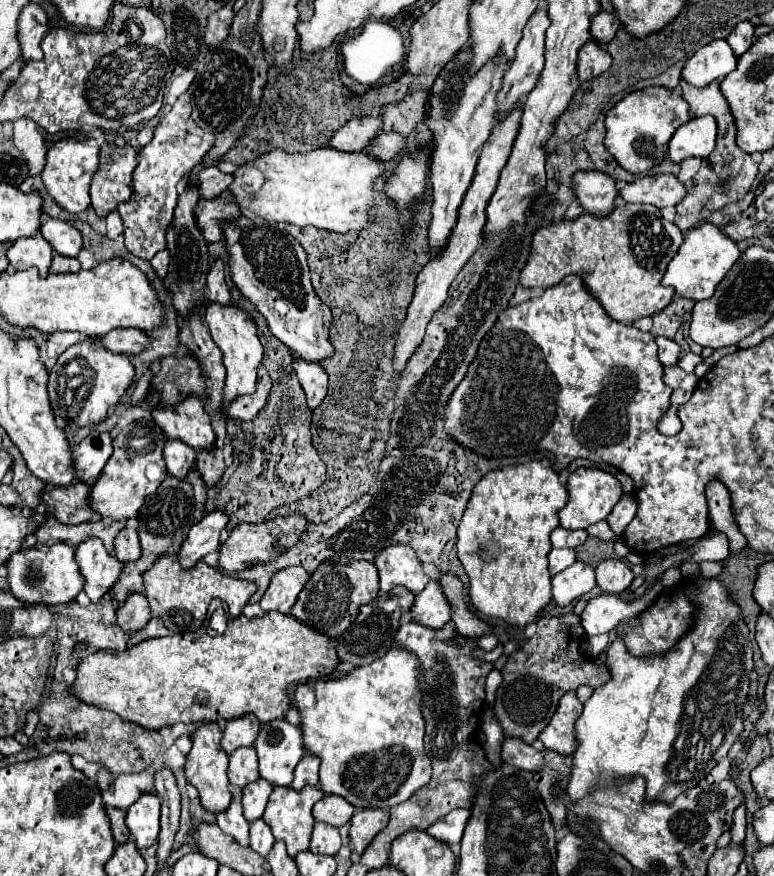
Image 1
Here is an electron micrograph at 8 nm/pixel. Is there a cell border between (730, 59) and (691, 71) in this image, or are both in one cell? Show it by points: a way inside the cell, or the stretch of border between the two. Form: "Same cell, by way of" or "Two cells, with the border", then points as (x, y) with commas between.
Same cell, by way of (711, 71)

